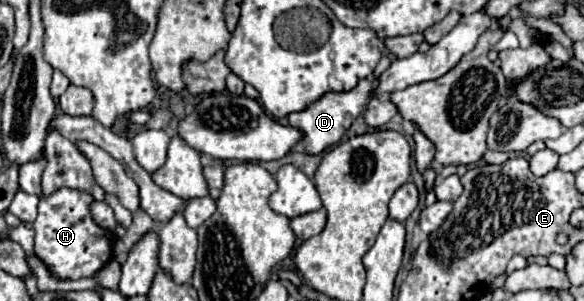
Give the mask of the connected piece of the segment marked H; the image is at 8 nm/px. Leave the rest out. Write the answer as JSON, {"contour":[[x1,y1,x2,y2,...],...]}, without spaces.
{"contour":[[37,158,35,162,27,162,19,168,19,188,27,194,39,196,39,214,33,222,35,226,35,256,47,262,49,270,59,278,91,278,95,272,107,266,113,260,113,232,103,230,91,218,93,196,83,190,59,188,51,196,43,196,41,192,41,174,47,166,47,158]]}

